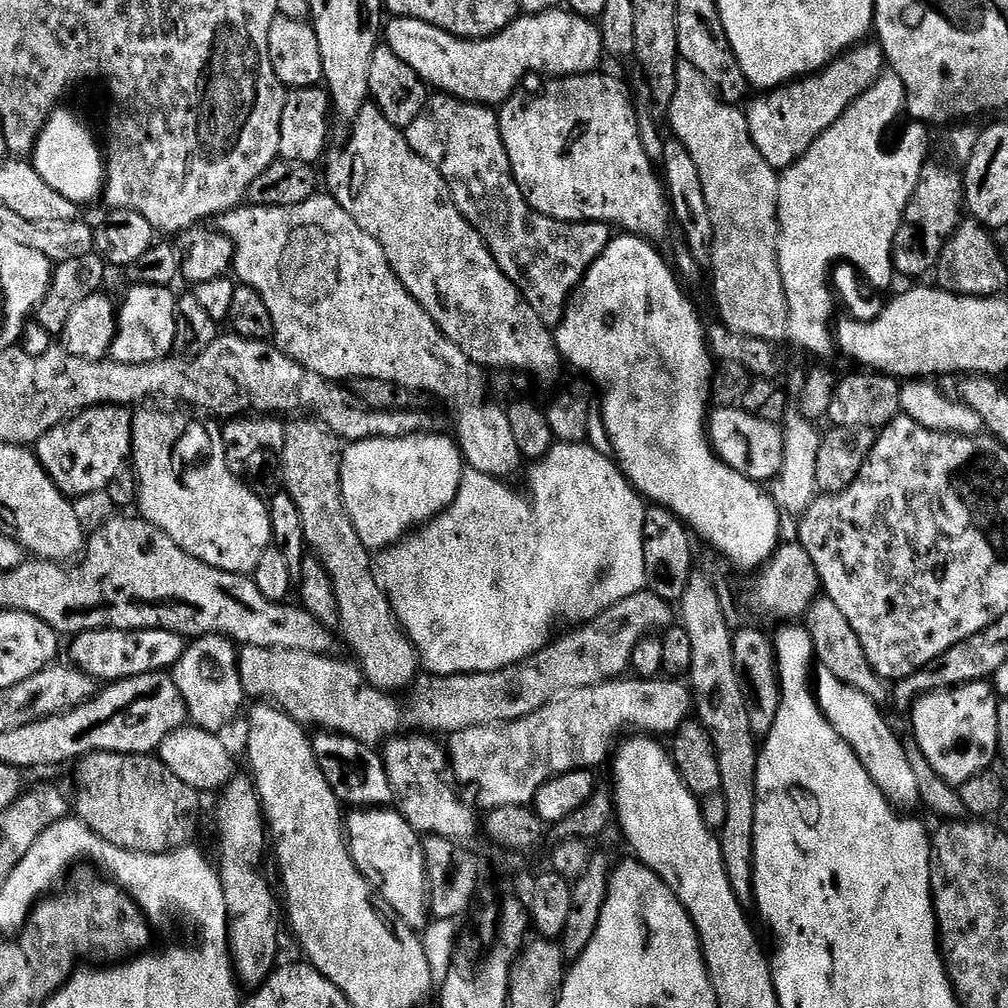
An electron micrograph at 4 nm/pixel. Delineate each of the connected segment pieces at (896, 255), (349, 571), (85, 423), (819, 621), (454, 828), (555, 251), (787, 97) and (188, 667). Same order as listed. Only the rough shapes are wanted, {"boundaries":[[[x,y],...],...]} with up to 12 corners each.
{"boundaries":[[[925,163],[892,243],[929,275],[965,208],[961,173]],[[284,433],[282,484],[330,574],[366,679],[399,693],[422,665],[342,498],[339,436]],[[99,404],[36,441],[65,496],[103,493],[129,463],[133,413]],[[832,600],[808,607],[820,668],[875,704],[889,685],[870,666],[854,626]],[[401,734],[382,755],[417,832],[468,842],[477,809],[452,789],[448,753]],[[491,107],[403,129],[549,326],[614,235],[531,208]],[[879,43],[765,91],[750,138],[783,170],[886,71]],[[193,639],[170,674],[189,721],[223,733],[245,711],[238,648]]]}

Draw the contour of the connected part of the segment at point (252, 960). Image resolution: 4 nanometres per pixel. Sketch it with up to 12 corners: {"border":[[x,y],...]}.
{"border":[[237,774],[219,793],[220,881],[236,979],[278,967],[282,900],[264,873],[260,795]]}

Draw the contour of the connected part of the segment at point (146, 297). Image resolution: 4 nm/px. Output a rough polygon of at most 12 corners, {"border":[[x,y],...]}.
{"border":[[132,284],[111,359],[149,364],[176,348],[177,293]]}

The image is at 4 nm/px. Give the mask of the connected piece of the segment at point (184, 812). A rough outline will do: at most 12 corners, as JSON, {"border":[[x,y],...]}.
{"border":[[155,755],[79,761],[74,812],[131,852],[187,848],[201,793]]}

